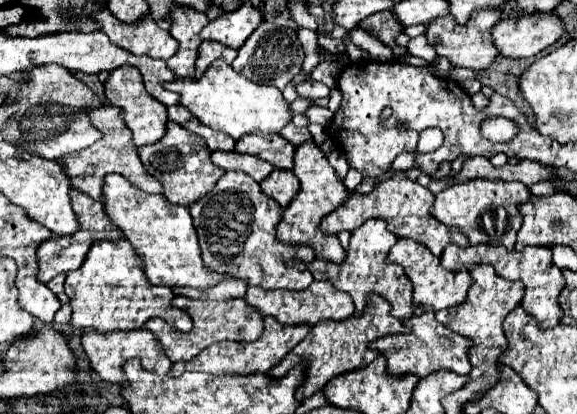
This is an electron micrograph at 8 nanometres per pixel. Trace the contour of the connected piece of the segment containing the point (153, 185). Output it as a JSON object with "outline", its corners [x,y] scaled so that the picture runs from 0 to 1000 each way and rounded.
{"outline":[[[179,254],[179,258],[168,258],[168,263],[151,263],[151,278],[154,278],[158,302],[165,312],[172,312],[179,321],[179,331],[168,345],[161,345],[158,355],[151,355],[137,370],[123,370],[123,374],[106,384],[109,413],[123,428],[123,452],[137,457],[147,471],[161,476],[165,486],[172,486],[175,481],[179,428],[189,423],[189,418],[206,418],[206,423],[220,428],[220,437],[227,437],[231,447],[248,457],[251,466],[279,466],[279,457],[282,457],[279,442],[248,408],[248,394],[241,389],[241,374],[237,374],[237,355],[227,341],[227,316],[213,297],[213,283],[206,273],[206,263],[199,263],[192,254]]]}

